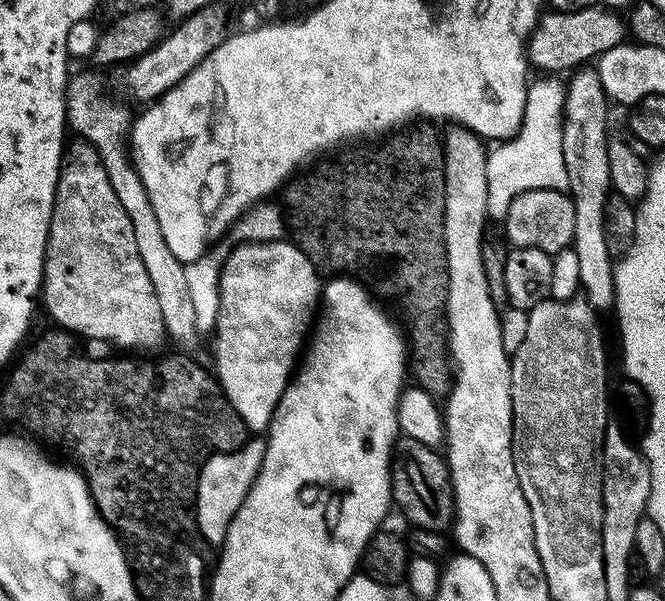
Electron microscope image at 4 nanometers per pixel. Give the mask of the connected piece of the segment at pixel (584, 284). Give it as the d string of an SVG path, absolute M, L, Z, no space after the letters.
M576 70L571 73L572 81L566 84L566 97L564 99L563 119L566 121L566 132L570 137L570 144L576 149L570 152L570 168L574 173L576 192L574 199L576 202L576 229L572 235L574 247L578 254L579 269L581 270L580 287L588 294L586 300L593 309L599 310L613 303L614 285L612 283L612 273L614 271L614 257L606 246L604 237L604 205L608 203L611 185L610 162L608 161L608 107L610 101L604 94L604 87L600 81L599 71L584 72L588 70Z

